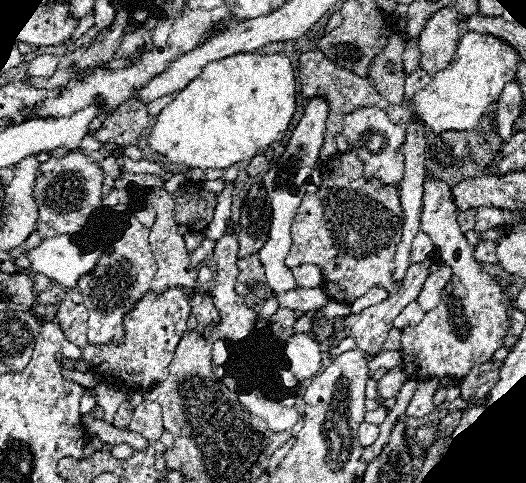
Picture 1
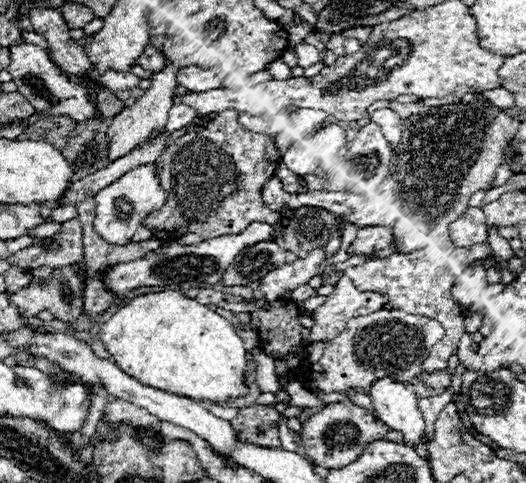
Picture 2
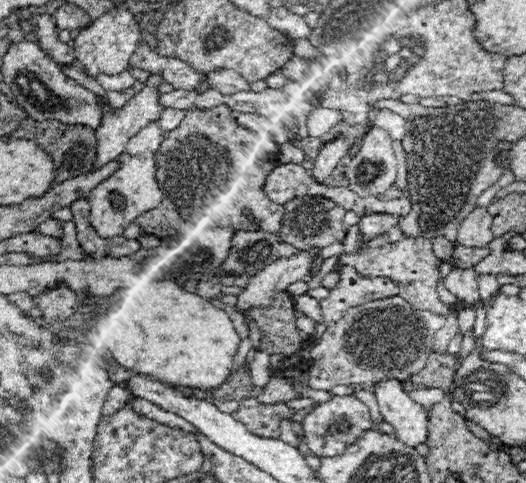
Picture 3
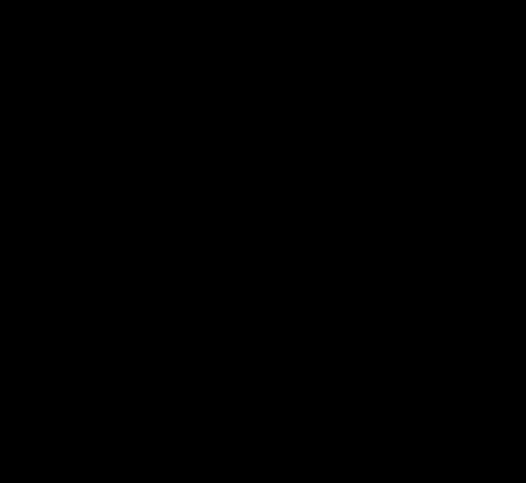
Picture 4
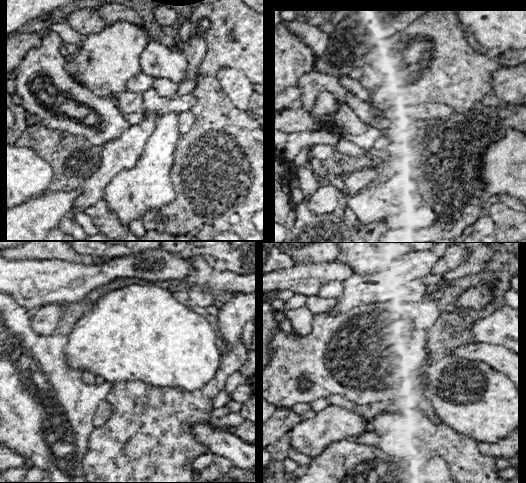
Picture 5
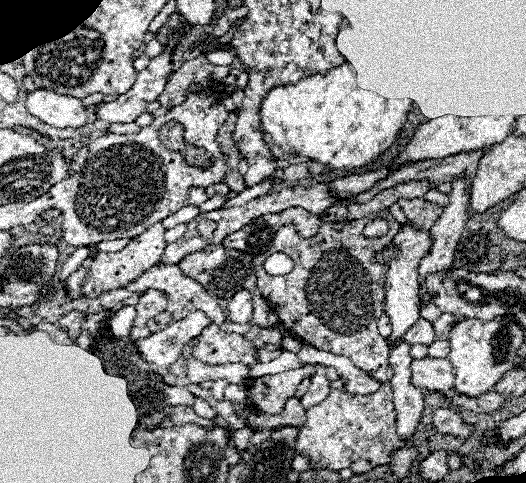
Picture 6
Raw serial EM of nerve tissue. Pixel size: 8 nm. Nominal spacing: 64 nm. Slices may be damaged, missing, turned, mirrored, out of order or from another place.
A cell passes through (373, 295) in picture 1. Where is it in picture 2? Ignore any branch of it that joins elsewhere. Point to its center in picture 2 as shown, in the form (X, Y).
(258, 125)

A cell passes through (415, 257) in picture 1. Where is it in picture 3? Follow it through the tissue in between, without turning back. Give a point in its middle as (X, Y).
(170, 118)

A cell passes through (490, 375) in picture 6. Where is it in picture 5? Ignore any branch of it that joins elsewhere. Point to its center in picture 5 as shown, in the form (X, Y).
(110, 60)

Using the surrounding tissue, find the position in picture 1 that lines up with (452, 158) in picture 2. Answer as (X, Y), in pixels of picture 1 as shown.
(215, 445)

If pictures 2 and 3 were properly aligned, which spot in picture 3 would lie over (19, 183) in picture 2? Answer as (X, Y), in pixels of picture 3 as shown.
(11, 181)

